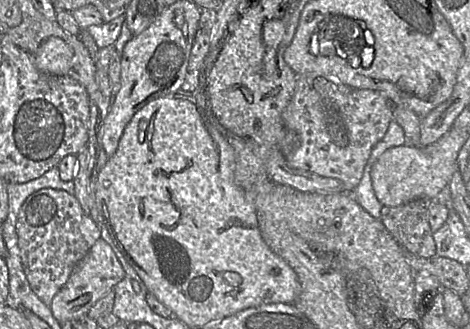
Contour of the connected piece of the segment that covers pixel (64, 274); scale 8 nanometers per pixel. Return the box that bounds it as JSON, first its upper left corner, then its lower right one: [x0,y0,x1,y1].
[16,188,100,305]

